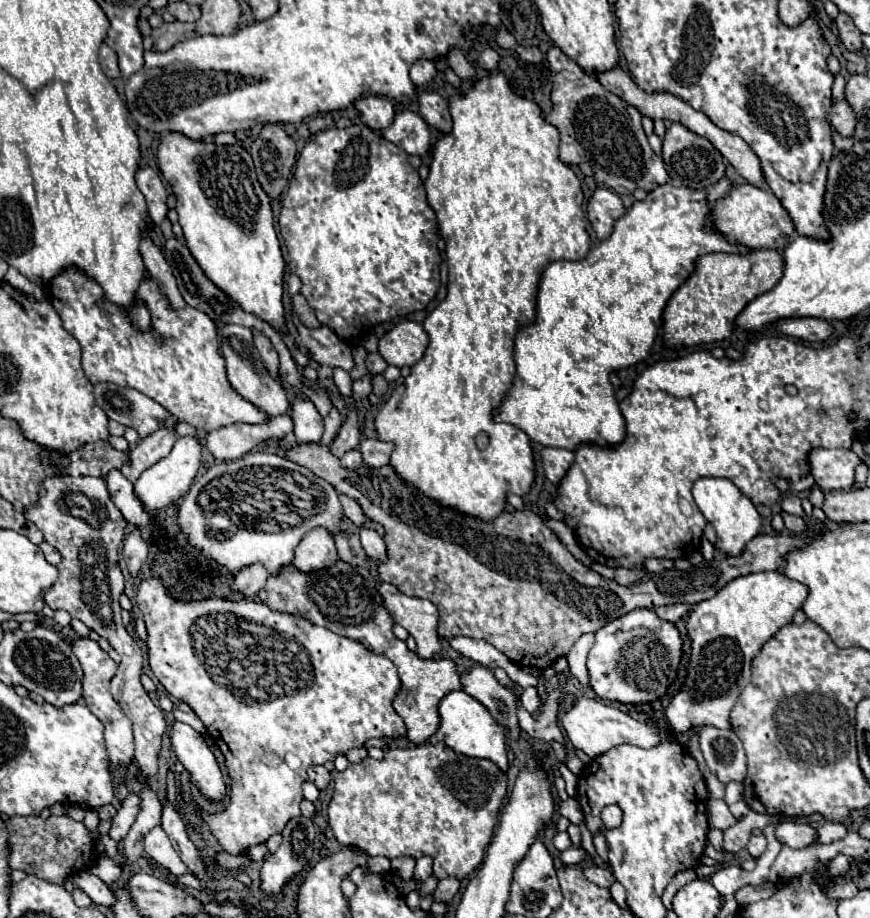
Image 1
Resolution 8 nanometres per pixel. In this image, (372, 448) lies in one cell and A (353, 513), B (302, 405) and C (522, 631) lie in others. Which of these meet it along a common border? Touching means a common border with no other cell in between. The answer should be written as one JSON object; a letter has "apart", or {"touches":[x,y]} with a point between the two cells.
{"A":"apart","B":"apart","C":{"touches":[374,467]}}

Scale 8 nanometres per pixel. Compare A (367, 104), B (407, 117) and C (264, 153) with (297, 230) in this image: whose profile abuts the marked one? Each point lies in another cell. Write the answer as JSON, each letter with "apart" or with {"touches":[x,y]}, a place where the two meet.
{"A":{"touches":[369,127]},"B":{"touches":[395,144]},"C":{"touches":[290,175]}}

